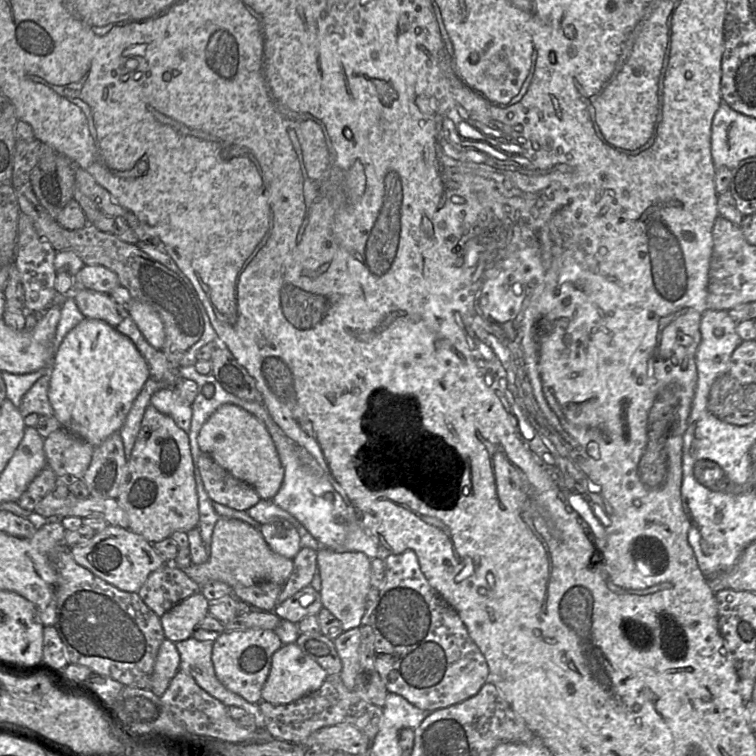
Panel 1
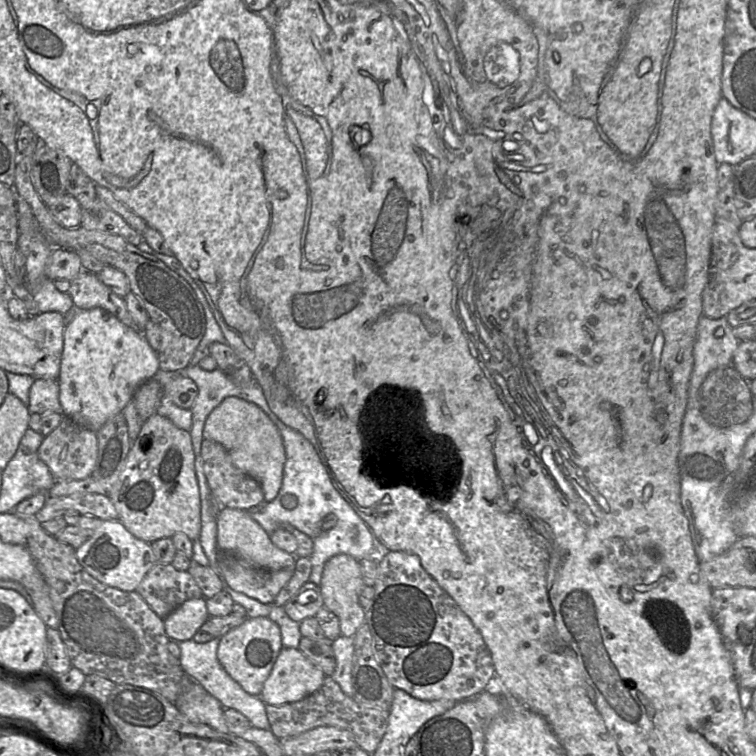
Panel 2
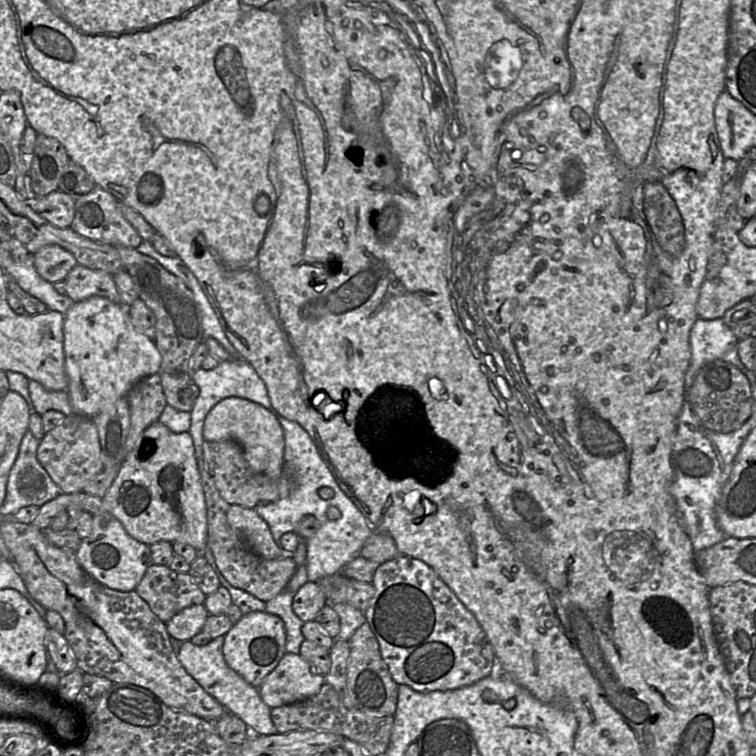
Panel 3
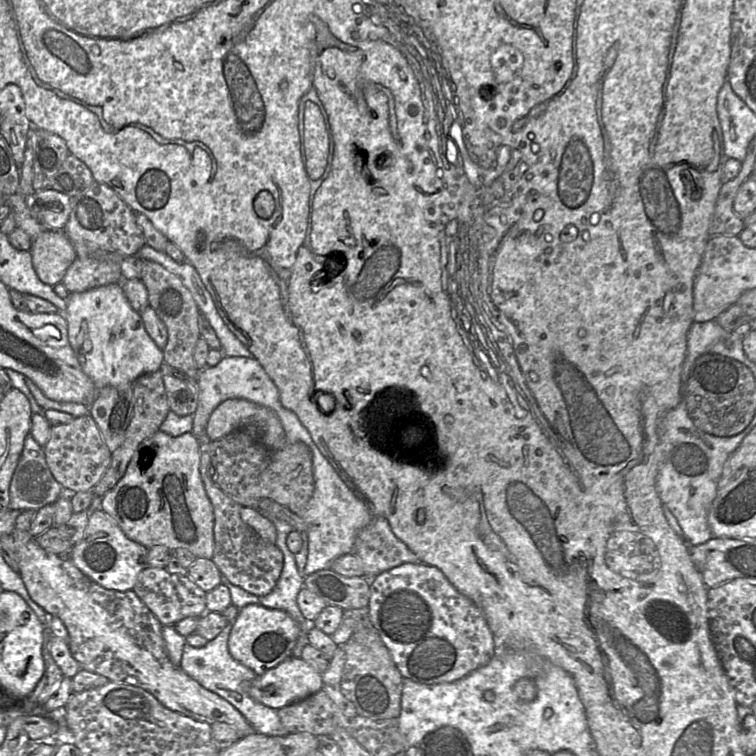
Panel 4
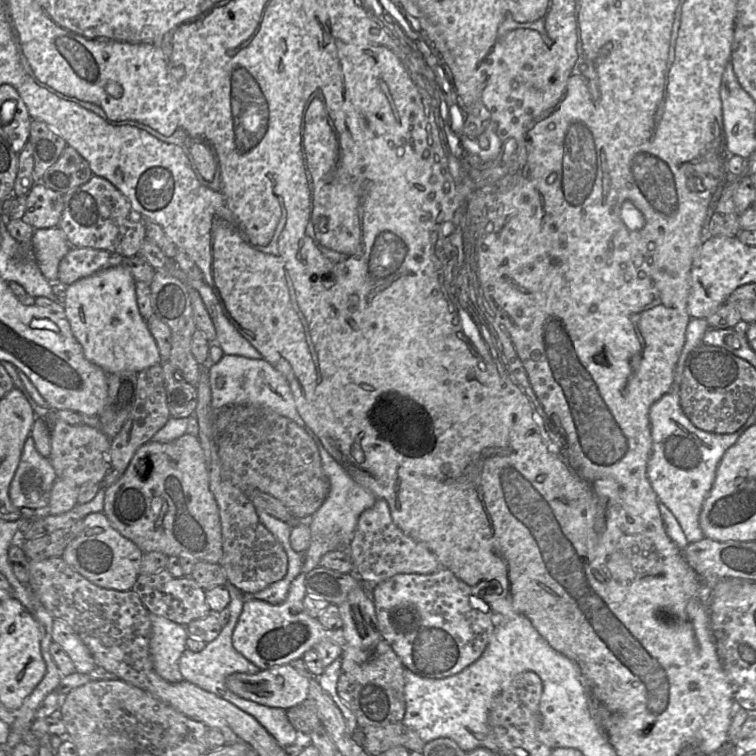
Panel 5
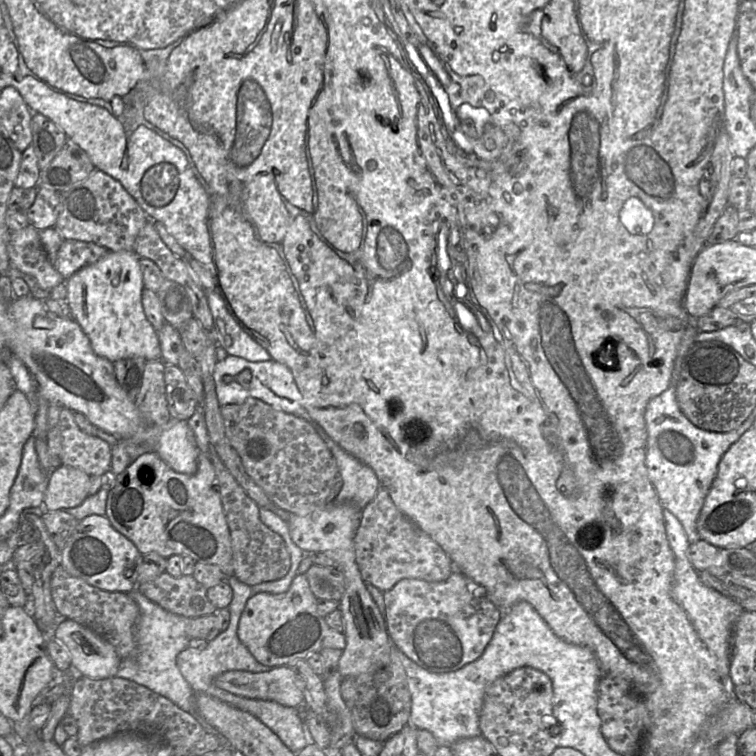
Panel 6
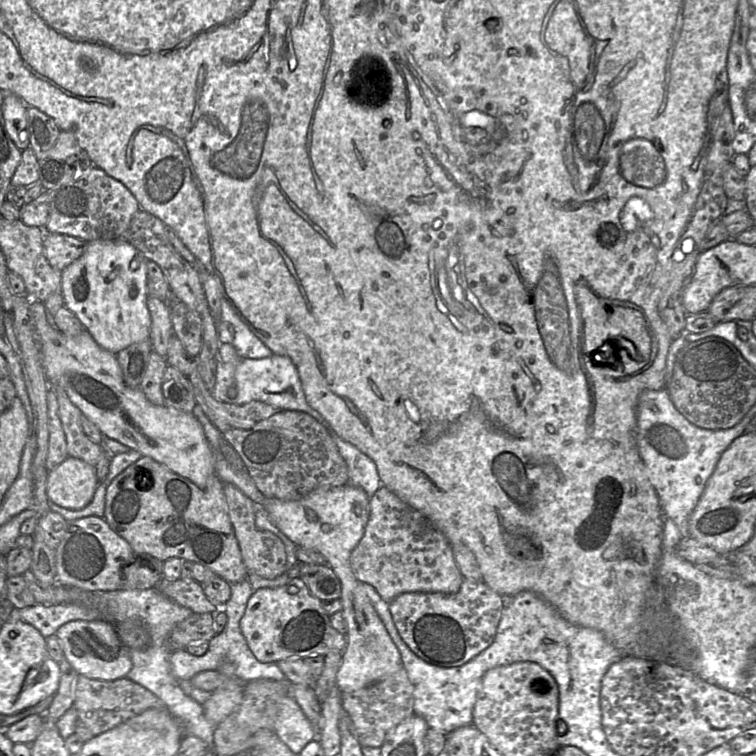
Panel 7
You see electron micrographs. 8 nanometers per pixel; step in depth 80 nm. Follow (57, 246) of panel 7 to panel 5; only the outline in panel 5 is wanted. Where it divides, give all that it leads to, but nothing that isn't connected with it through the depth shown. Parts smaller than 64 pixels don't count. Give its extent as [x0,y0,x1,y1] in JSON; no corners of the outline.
[58,247,127,285]

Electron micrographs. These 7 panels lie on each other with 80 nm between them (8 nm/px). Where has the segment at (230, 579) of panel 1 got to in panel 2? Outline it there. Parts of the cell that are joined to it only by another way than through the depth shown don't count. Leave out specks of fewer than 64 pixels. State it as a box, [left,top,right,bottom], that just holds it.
[216,508,296,571]

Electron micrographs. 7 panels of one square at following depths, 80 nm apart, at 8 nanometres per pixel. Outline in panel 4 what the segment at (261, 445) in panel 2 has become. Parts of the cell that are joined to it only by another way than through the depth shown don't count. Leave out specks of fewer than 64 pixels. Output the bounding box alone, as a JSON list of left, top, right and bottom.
[206,398,286,450]

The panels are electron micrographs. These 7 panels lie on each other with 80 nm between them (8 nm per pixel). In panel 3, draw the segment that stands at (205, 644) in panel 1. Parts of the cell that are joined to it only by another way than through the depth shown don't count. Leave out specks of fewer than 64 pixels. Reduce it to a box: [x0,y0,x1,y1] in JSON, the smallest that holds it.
[178,636,278,734]

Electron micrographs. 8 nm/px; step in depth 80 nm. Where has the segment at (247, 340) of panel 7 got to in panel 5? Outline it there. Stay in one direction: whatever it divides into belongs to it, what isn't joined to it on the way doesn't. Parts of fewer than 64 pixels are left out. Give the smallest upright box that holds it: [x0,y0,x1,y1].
[187,279,262,359]

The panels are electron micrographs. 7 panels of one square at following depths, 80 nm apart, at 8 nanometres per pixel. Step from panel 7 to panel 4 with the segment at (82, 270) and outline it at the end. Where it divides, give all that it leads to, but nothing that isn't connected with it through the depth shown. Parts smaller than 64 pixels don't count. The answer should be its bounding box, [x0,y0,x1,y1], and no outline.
[64,283,163,390]

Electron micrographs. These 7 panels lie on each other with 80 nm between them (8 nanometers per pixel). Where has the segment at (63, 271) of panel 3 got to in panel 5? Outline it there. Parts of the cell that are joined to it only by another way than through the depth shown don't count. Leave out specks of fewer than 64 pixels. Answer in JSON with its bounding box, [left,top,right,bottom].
[32,226,72,282]

